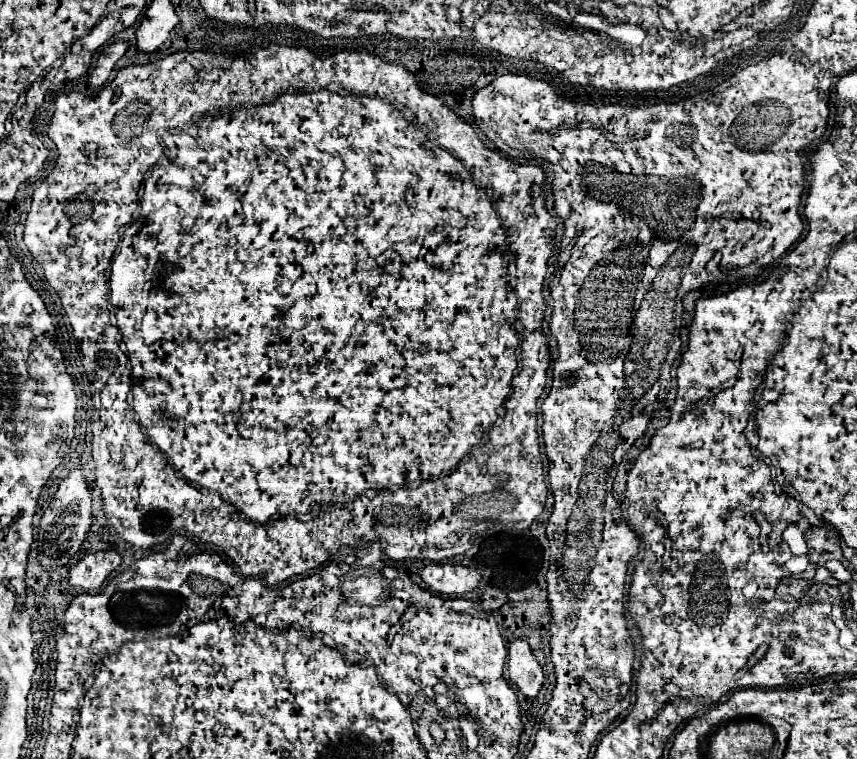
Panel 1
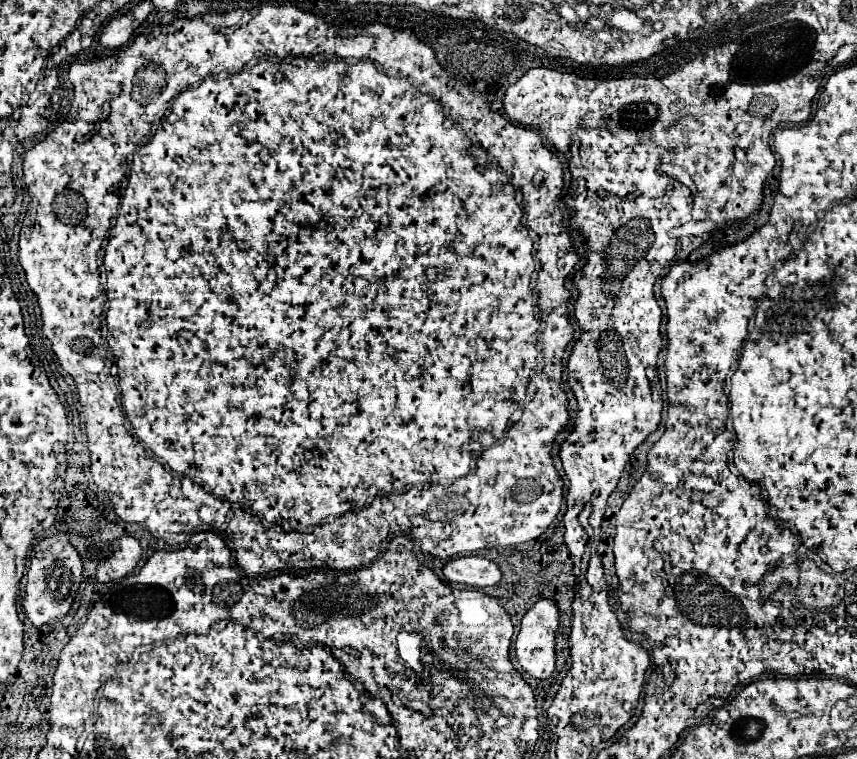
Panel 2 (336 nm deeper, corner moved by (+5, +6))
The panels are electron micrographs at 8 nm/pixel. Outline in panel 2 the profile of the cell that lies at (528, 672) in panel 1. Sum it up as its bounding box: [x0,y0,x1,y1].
[515,599,559,679]

